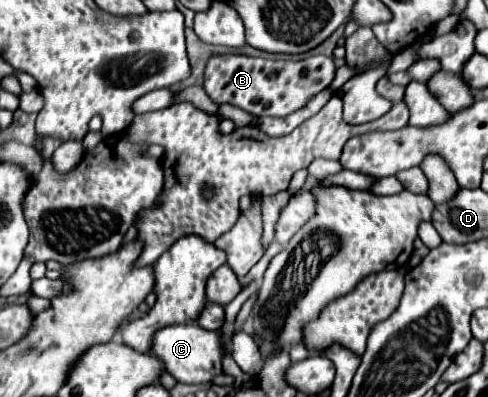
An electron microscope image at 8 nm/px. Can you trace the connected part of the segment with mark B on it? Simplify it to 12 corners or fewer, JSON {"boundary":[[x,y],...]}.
{"boundary":[[345,24],[298,55],[212,55],[202,87],[256,117],[306,107]]}

